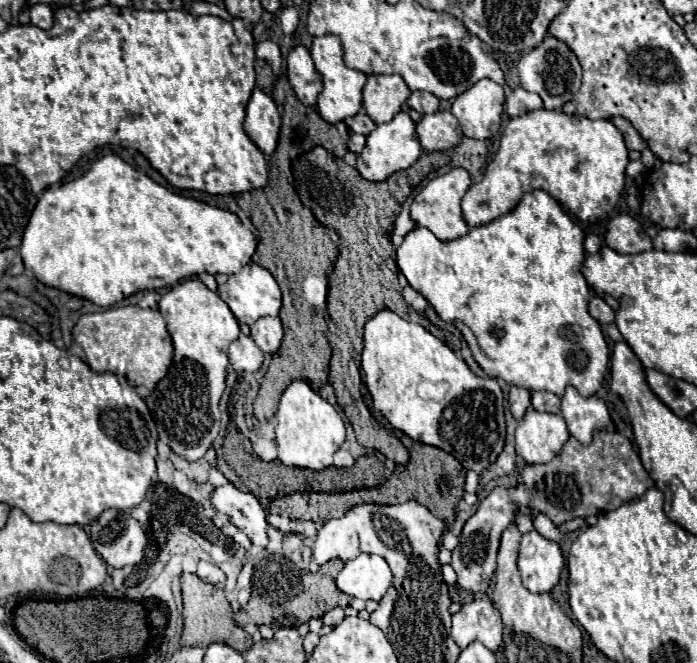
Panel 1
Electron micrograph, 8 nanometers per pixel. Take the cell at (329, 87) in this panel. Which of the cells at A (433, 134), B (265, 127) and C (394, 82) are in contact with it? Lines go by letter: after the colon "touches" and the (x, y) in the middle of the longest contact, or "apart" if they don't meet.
A: apart
B: apart
C: touches (361, 92)

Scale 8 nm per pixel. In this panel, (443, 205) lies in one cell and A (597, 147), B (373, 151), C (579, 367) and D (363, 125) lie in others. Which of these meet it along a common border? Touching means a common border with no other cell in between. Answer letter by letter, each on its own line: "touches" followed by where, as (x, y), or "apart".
A: touches (460, 206)
B: apart
C: touches (439, 238)
D: apart

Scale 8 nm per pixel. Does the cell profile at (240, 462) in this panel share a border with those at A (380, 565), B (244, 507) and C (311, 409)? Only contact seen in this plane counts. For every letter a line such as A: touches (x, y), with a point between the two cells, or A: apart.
A: apart
B: touches (257, 500)
C: touches (302, 467)

